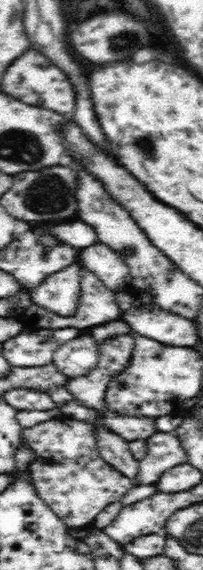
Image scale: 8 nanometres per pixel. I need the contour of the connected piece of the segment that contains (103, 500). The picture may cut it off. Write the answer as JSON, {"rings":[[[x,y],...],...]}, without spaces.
{"rings":[[[66,415],[22,428],[22,443],[36,455],[27,469],[30,482],[39,498],[68,529],[93,525],[105,507],[119,501],[119,497],[136,486],[131,478],[123,477],[99,455],[94,429],[95,423],[77,421]]]}

